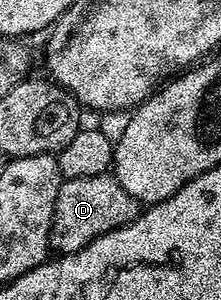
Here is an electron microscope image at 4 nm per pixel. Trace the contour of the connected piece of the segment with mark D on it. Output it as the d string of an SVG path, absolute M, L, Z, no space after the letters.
M106 174L91 178L62 179L59 198L55 198L55 214L51 218L49 246L54 253L78 252L95 238L129 224L139 214L139 202L123 186L116 176Z

